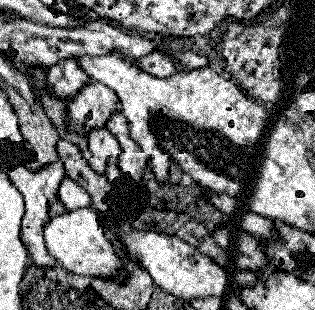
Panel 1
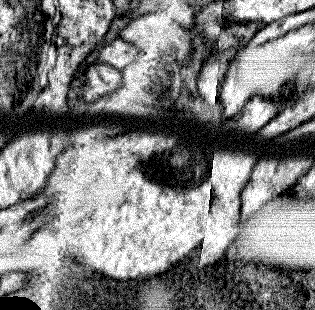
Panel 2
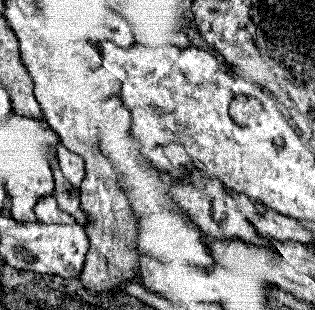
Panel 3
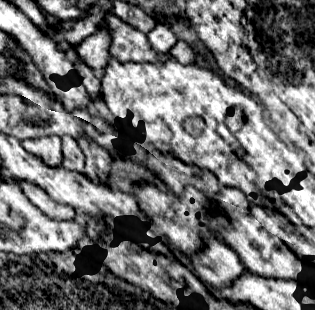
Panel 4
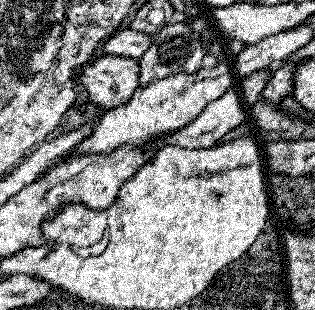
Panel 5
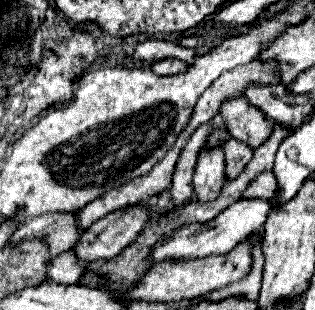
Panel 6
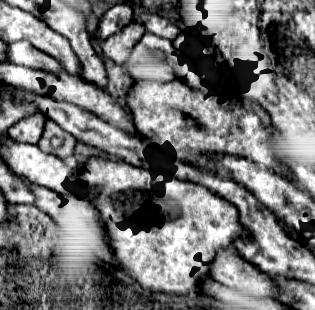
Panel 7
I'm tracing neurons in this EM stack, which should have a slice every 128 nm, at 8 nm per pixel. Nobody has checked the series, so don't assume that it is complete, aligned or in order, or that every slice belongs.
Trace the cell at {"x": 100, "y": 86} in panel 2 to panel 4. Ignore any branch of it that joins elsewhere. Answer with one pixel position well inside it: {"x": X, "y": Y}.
{"x": 181, "y": 52}

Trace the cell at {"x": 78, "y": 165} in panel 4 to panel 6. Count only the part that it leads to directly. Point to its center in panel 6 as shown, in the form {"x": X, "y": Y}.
{"x": 236, "y": 155}

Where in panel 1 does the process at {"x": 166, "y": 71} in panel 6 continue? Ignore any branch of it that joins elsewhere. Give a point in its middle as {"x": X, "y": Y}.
{"x": 159, "y": 64}

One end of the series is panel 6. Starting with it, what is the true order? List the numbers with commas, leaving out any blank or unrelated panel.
6, 1, 3, 4, 7, 2, 5

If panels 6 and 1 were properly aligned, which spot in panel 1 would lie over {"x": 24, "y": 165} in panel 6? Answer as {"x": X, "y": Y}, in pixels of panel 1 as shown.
{"x": 281, "y": 158}

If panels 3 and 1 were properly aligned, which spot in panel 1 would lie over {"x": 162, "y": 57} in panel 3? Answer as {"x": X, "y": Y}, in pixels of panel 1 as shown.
{"x": 183, "y": 83}

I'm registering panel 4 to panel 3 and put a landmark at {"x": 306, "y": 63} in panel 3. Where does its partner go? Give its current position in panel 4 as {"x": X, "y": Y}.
{"x": 303, "y": 72}

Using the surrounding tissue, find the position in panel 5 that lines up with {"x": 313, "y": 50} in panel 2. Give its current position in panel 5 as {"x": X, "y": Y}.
{"x": 303, "y": 16}

